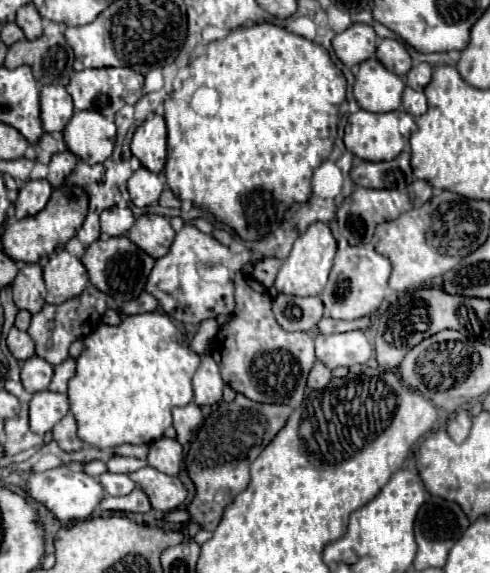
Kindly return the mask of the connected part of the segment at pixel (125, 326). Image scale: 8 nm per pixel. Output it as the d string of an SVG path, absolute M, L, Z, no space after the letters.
M142 313L122 319L120 325L98 325L84 337L84 351L76 359L76 373L68 381L70 411L78 423L78 437L98 449L116 447L122 443L142 445L164 435L172 425L172 407L182 407L192 401L192 375L200 365L200 357L188 351L188 343L174 323L164 313Z

